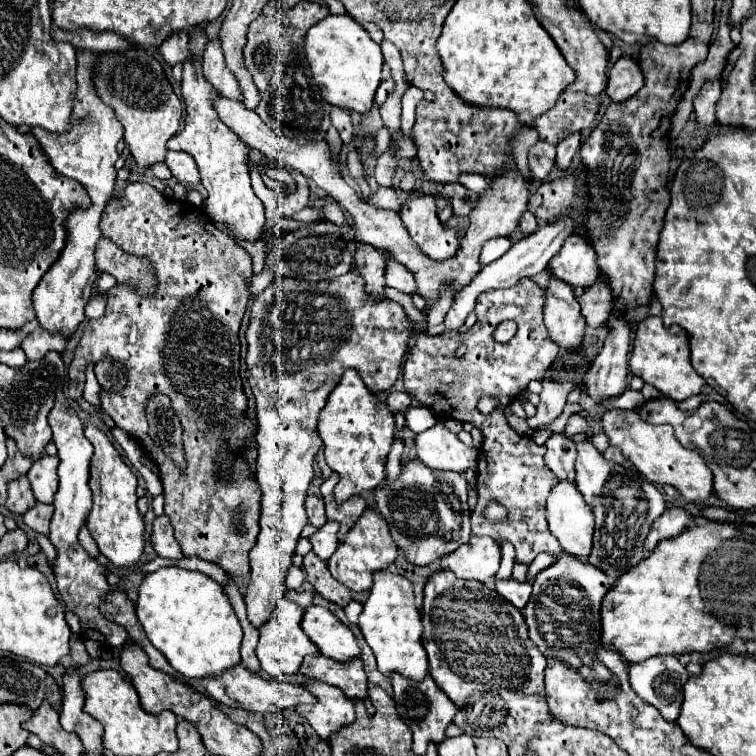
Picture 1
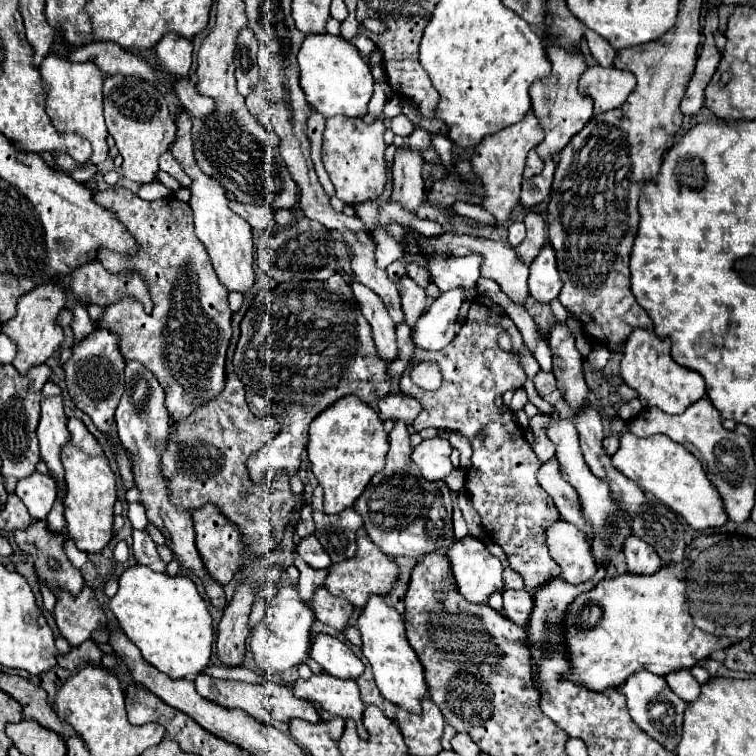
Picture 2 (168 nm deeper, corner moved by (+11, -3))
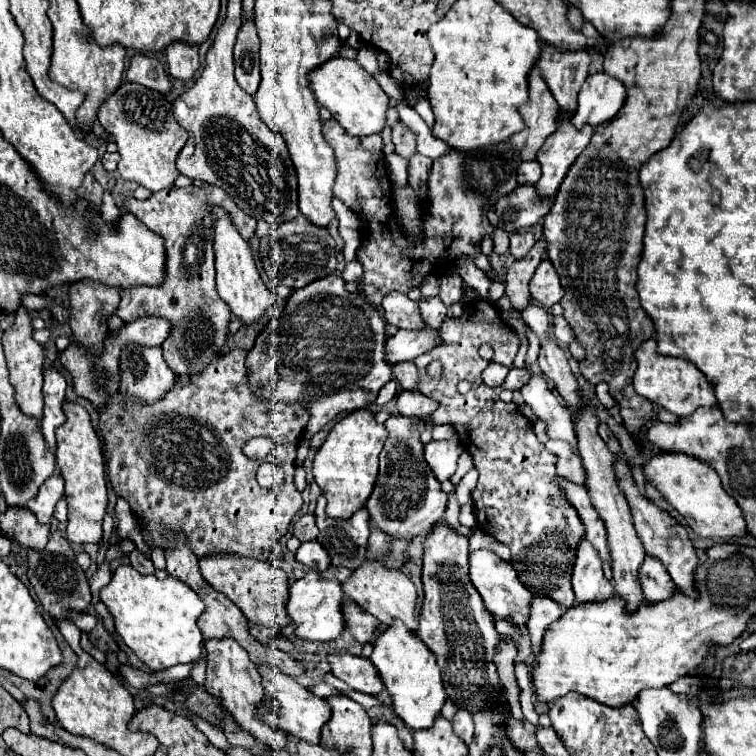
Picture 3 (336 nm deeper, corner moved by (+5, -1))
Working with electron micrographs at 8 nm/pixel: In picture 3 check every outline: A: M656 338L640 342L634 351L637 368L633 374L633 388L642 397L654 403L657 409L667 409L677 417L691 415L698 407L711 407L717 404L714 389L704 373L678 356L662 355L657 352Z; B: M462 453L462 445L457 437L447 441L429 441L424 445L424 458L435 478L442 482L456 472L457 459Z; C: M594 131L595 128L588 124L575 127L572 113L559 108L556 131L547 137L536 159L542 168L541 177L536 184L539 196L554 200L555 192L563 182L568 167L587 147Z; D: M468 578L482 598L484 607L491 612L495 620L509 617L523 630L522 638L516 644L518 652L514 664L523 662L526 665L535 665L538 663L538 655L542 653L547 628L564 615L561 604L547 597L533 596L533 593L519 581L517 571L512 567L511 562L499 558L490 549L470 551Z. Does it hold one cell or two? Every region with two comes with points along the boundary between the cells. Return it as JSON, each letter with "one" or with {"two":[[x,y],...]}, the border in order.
{"A":"one","B":"one","C":"one","D":{"two":[[533,596],[528,604],[525,623],[530,645],[529,662],[531,664]]}}

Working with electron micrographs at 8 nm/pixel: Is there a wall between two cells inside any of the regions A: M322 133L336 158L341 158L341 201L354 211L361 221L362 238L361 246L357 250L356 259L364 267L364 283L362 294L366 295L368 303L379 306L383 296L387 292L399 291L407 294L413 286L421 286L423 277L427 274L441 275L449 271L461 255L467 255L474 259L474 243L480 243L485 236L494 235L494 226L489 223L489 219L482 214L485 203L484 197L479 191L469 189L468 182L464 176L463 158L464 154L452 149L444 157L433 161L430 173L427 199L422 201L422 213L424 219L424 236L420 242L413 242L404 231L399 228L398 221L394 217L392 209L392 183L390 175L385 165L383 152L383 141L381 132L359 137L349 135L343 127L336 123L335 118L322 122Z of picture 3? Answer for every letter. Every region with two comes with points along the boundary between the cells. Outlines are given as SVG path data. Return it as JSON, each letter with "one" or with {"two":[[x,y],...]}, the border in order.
{"A":"one"}

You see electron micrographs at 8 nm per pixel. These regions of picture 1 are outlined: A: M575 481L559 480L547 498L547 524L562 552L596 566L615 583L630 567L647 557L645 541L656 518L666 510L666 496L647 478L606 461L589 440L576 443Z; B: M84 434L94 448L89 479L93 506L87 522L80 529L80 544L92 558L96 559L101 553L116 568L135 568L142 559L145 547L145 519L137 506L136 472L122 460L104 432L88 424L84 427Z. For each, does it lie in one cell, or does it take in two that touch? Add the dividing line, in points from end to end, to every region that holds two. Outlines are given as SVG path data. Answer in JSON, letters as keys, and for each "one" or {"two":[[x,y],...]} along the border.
{"A":{"two":[[575,480],[576,488],[594,517],[594,529],[587,559]]},"B":{"two":[[85,525],[97,544],[99,552]]}}

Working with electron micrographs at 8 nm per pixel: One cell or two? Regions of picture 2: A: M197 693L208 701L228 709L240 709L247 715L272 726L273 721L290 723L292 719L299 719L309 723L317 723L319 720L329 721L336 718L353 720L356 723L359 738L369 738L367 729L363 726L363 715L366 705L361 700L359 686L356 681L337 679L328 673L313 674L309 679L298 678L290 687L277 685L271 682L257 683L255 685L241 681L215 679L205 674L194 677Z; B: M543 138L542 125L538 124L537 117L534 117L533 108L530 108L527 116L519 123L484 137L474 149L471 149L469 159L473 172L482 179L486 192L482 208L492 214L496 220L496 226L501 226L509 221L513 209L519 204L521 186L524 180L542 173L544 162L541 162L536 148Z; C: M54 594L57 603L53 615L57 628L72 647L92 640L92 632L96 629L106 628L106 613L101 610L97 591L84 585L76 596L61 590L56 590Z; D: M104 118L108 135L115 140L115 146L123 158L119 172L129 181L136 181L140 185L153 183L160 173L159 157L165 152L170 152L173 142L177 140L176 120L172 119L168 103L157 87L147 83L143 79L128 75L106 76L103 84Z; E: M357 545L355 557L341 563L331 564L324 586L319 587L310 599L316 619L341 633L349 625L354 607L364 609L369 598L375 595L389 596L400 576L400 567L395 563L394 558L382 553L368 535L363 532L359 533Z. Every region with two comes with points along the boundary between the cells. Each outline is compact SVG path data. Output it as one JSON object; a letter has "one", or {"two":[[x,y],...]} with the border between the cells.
{"A":{"two":[[291,687],[292,692],[296,696],[305,698],[314,706],[321,719]]},"B":{"two":[[535,148],[526,156],[521,175],[524,179]]},"C":"one","D":"one","E":{"two":[[324,585],[331,593],[348,600],[354,606]]}}

